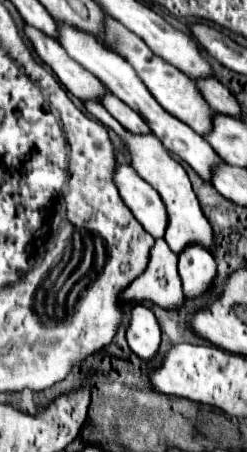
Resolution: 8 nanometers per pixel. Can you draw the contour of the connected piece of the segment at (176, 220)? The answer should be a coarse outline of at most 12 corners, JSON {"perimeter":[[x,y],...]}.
{"perimeter":[[98,101],[86,111],[112,129],[132,169],[168,211],[166,243],[212,251],[204,217],[184,167],[154,133],[126,131]]}

